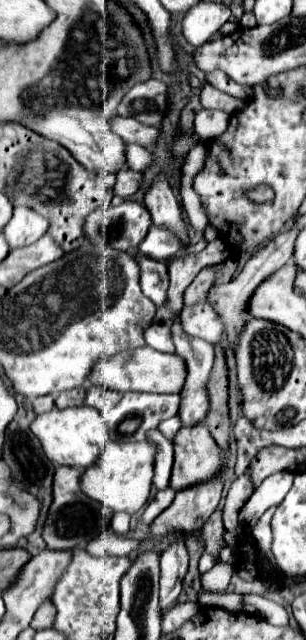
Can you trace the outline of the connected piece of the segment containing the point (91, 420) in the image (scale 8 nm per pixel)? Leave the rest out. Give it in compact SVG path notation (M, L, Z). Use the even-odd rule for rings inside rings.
M76 406L76 408L52 410L52 412L40 414L30 424L30 430L42 442L46 456L56 466L72 466L78 470L90 468L102 454L102 448L106 446L106 442L110 440L108 424L104 416L96 408L90 408L90 406Z

